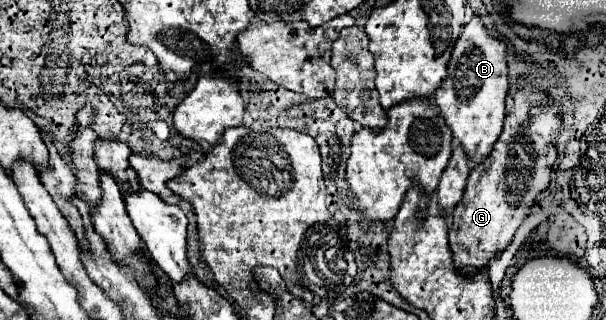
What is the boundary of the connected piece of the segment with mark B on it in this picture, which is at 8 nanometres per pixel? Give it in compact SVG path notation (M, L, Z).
M472 16L470 24L464 26L450 64L444 86L436 92L434 102L442 112L444 122L452 130L452 138L458 140L464 154L472 164L480 164L498 140L506 116L506 94L508 94L508 68L506 68L506 44L498 38L488 36L482 20Z

